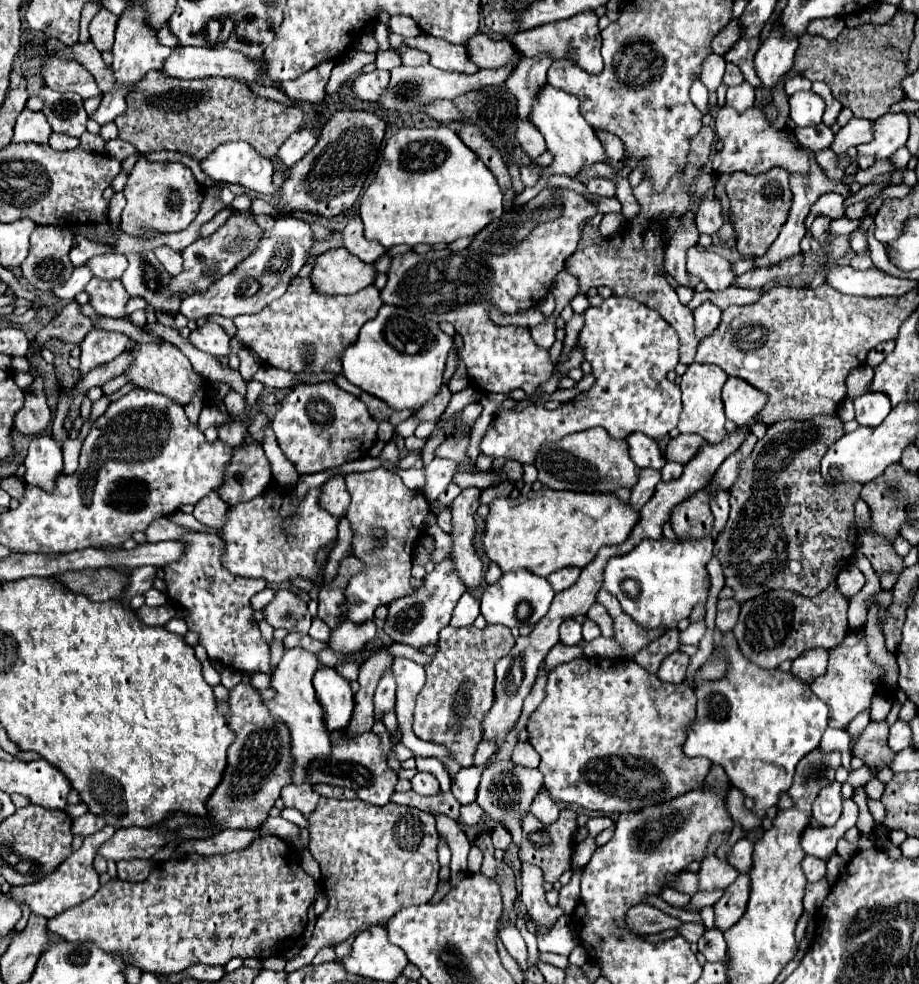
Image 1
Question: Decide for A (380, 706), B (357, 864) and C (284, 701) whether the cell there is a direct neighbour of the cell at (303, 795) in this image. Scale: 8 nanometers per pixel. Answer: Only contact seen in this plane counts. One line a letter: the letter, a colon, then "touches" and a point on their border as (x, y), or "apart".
A: apart
B: touches (315, 807)
C: touches (297, 784)

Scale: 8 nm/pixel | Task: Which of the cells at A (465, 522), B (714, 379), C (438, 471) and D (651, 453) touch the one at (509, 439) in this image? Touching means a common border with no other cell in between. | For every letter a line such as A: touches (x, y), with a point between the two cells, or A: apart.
A: apart
B: touches (681, 404)
C: apart
D: touches (641, 433)

